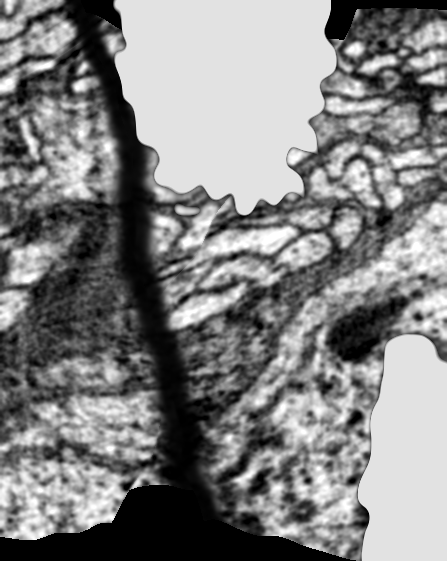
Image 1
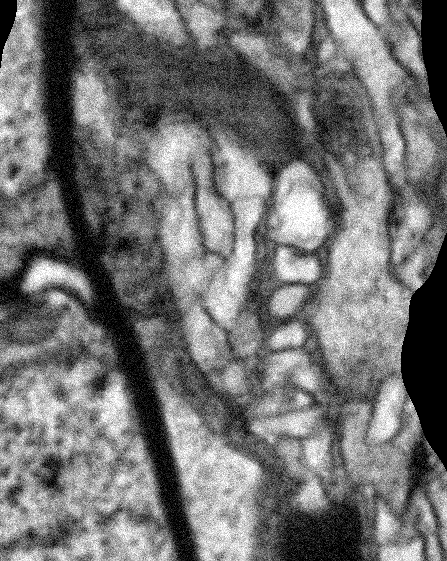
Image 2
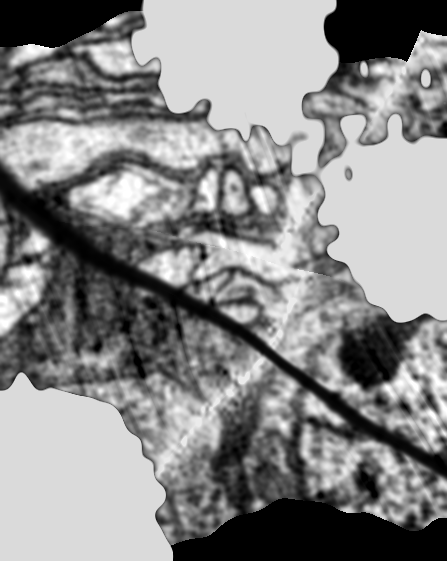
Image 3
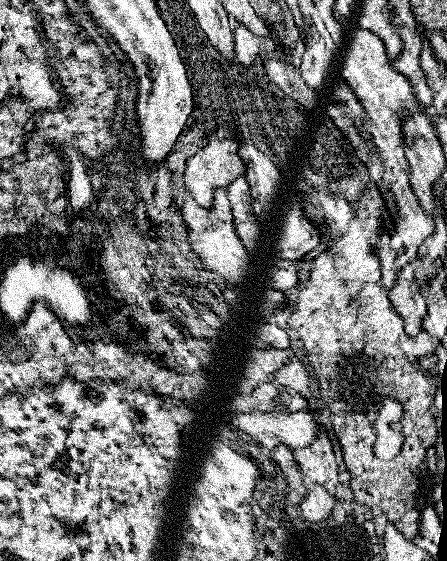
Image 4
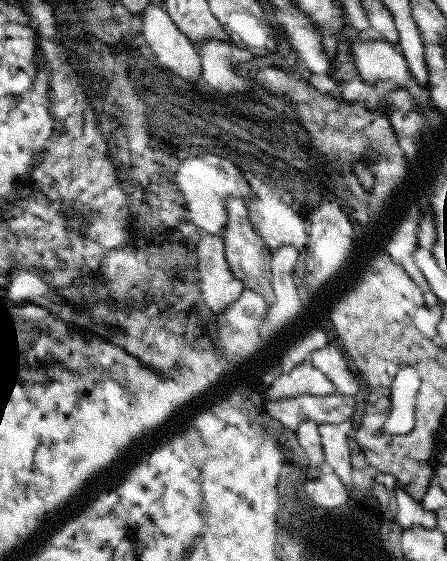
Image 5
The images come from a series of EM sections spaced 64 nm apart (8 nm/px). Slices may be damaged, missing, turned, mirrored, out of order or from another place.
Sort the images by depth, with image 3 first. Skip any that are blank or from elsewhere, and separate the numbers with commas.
3, 1, 5, 2, 4

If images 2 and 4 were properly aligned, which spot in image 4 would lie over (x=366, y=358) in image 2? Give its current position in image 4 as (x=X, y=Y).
(x=355, y=367)

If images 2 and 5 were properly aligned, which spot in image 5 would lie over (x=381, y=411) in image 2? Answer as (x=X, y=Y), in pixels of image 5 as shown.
(x=399, y=405)

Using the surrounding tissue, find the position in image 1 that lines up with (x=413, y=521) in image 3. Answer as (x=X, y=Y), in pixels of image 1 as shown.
(x=348, y=539)

